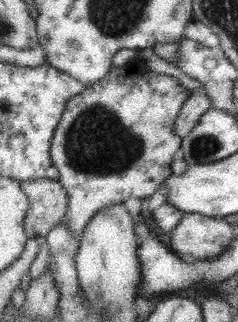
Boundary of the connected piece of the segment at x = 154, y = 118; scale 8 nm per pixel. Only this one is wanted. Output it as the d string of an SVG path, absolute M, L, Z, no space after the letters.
M136 55L126 65L113 67L102 79L89 85L66 104L52 138L51 158L61 172L59 182L69 192L69 210L65 221L77 236L82 235L92 218L103 209L121 203L137 222L142 202L173 175L170 163L183 146L183 139L175 132L176 120L191 95L192 92L178 79L149 71L142 57Z

